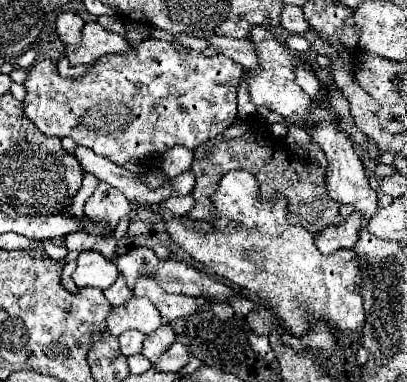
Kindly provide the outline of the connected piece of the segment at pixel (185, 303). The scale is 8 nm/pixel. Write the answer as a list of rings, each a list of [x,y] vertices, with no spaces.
[[[152,278],[140,280],[140,284],[136,284],[136,288],[134,288],[134,296],[148,298],[158,308],[160,316],[168,318],[168,320],[186,318],[198,310],[198,298],[166,294],[158,284],[154,284]]]

